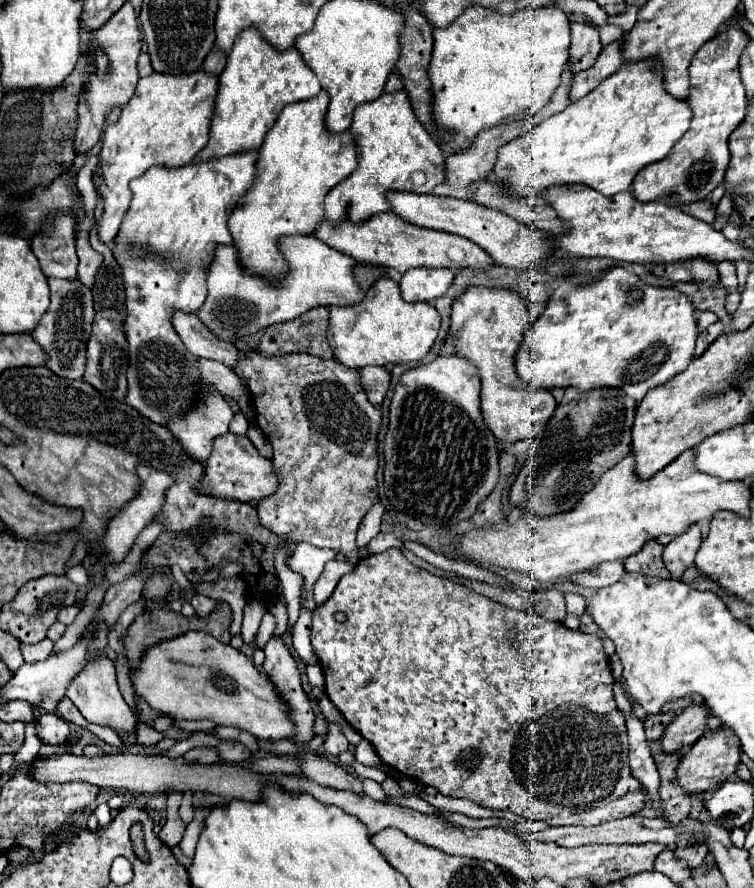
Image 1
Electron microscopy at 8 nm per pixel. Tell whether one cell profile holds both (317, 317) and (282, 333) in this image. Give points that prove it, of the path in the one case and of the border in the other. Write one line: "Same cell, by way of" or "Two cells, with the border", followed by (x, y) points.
Same cell, by way of (311, 327), (296, 335)

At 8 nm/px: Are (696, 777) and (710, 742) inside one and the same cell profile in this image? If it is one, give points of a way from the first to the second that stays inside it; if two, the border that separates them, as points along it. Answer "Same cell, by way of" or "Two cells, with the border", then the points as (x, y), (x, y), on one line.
Same cell, by way of (704, 758)

